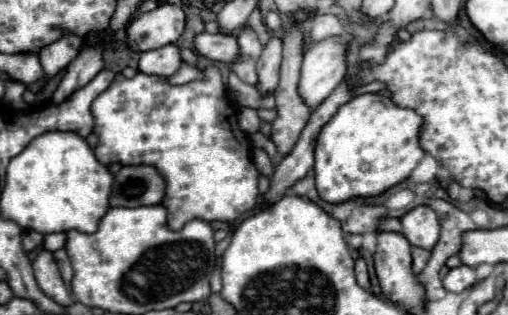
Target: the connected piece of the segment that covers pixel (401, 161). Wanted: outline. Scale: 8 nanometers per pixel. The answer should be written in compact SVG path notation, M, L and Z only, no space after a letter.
M363 93L345 103L321 129L315 147L315 181L321 199L343 203L351 197L369 197L387 191L411 175L425 157L421 149L421 115L399 107L381 93Z

